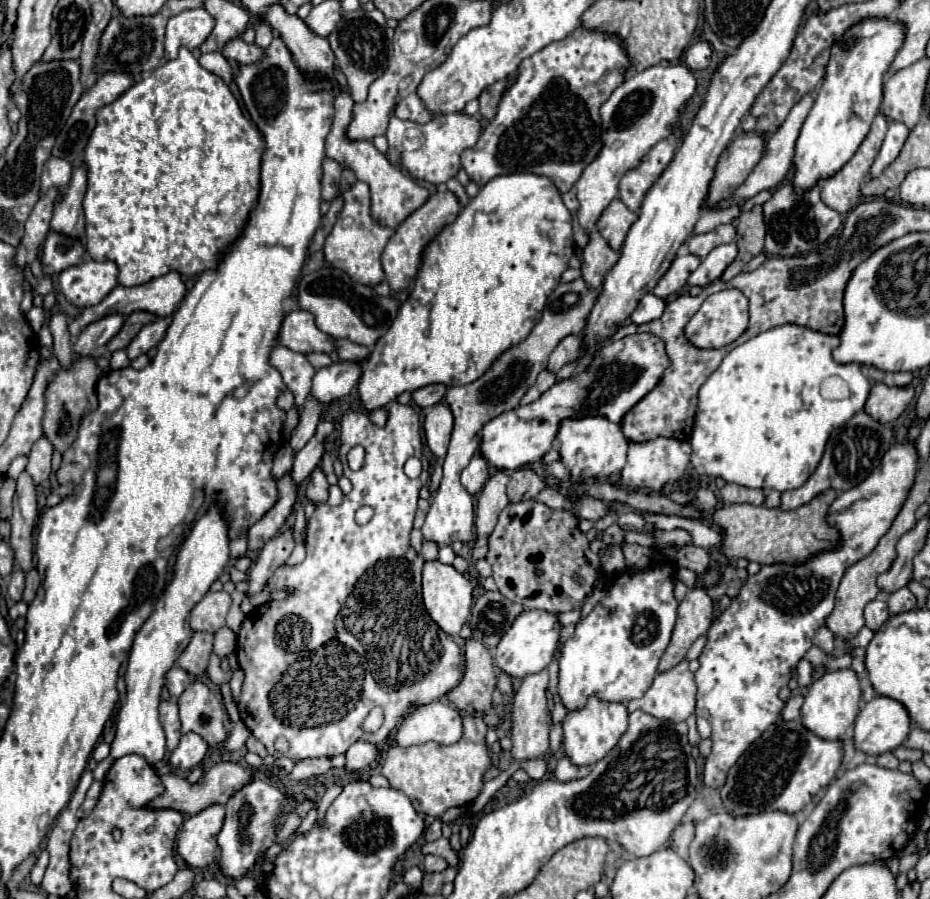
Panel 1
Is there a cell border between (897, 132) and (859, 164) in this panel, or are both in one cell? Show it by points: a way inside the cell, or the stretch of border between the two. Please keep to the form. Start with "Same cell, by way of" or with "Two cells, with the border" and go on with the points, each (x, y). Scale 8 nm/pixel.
Two cells, with the border (868, 178), (870, 167), (872, 167), (872, 163), (876, 160), (884, 142), (888, 130), (888, 121)

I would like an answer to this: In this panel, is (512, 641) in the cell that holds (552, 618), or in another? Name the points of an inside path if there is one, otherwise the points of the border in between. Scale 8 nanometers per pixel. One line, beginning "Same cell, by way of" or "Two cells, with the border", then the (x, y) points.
Same cell, by way of (532, 630)

